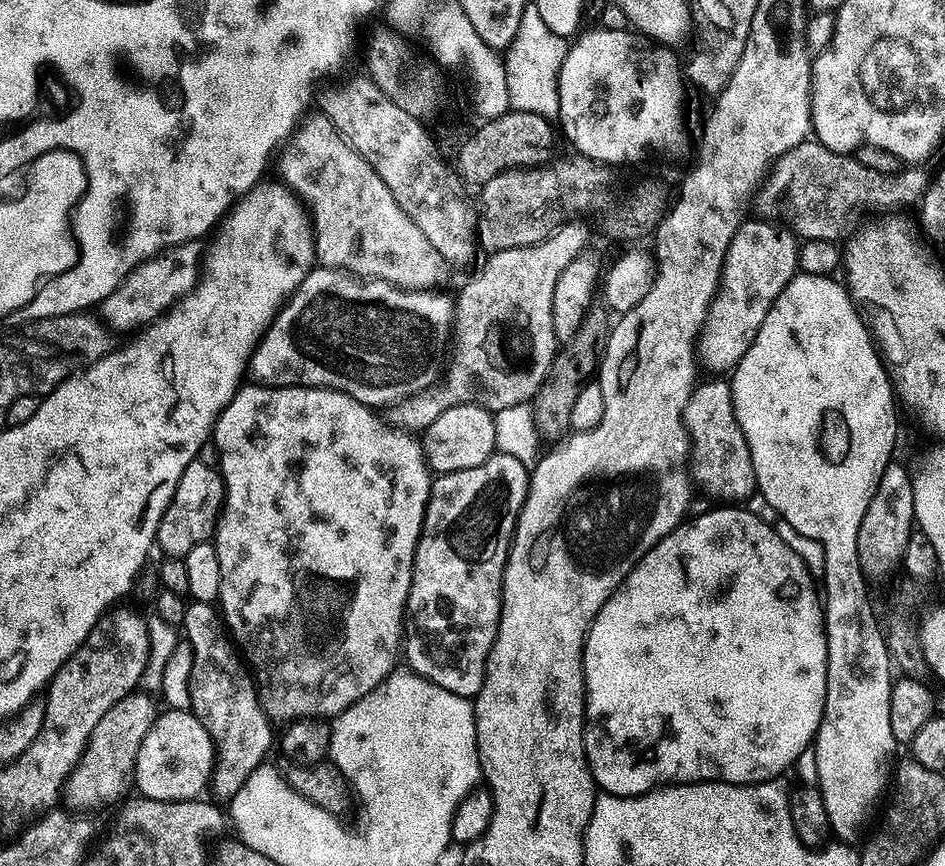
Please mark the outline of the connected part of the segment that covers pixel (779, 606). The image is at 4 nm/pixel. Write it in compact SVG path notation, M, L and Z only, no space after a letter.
M716 506L713 512L704 512L701 516L693 515L685 519L670 534L666 534L653 546L640 561L630 570L623 584L619 584L612 592L612 597L605 602L602 610L594 618L588 636L584 640L584 753L588 759L588 769L592 771L592 779L601 793L610 796L640 796L643 792L651 792L657 786L675 786L678 784L698 784L701 782L719 782L722 784L762 784L775 781L816 739L816 731L824 717L826 702L826 678L828 677L828 636L824 633L824 610L822 596L813 573L808 571L802 558L798 556L776 533L769 521L758 518L744 506Z

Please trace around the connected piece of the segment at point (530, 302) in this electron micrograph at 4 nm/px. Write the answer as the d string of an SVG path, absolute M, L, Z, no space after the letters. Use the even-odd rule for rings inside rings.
M569 222L557 228L542 242L521 248L501 248L495 251L488 269L470 281L454 300L450 359L442 379L407 400L387 409L389 425L413 434L432 425L438 414L446 414L459 404L477 404L495 414L507 407L528 404L542 386L558 351L554 330L554 286L562 270L585 249L588 228L584 222ZM496 324L509 324L528 335L532 357L525 368L515 372L498 345L492 344Z

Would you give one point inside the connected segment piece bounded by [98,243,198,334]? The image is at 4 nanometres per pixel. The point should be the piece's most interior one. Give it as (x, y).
(156, 284)

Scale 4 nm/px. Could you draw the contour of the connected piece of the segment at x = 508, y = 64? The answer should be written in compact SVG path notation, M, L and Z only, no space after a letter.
M525 5L514 42L504 52L508 98L513 111L538 114L550 122L559 119L559 77L567 49L567 39L559 35L543 17L541 7Z

